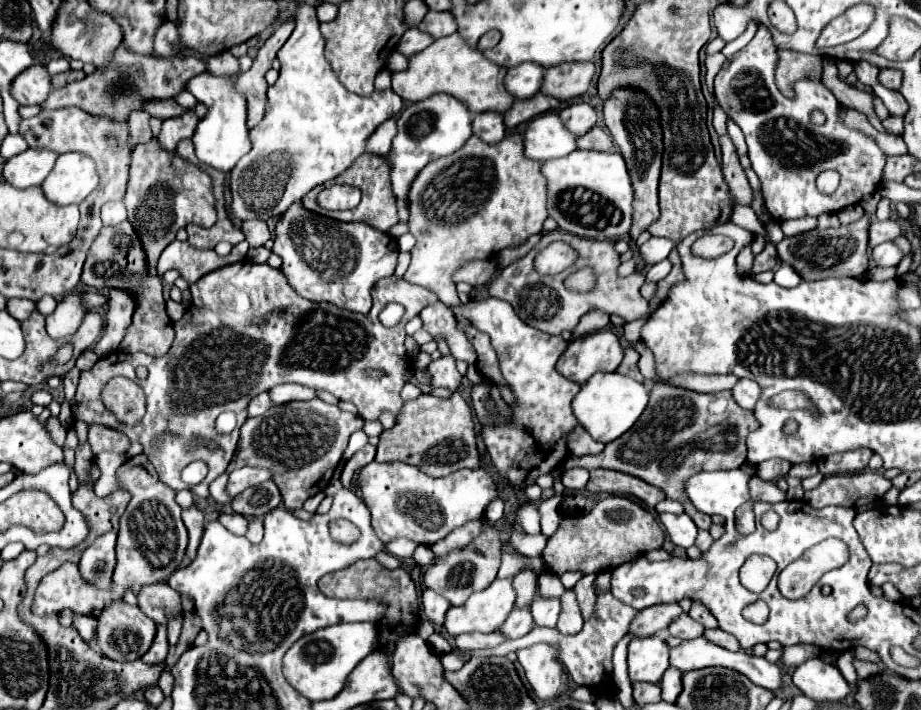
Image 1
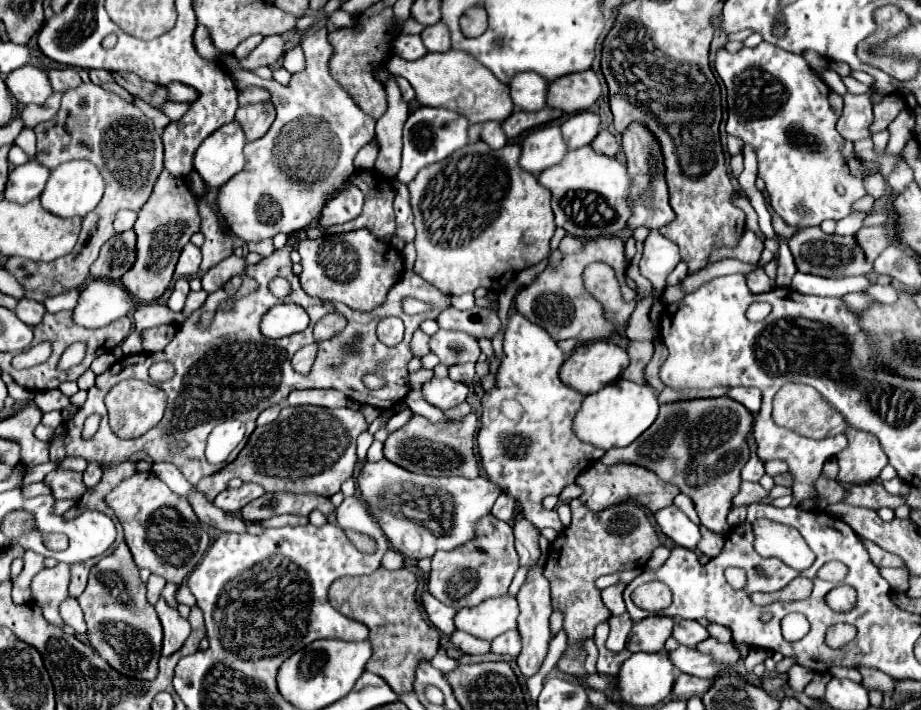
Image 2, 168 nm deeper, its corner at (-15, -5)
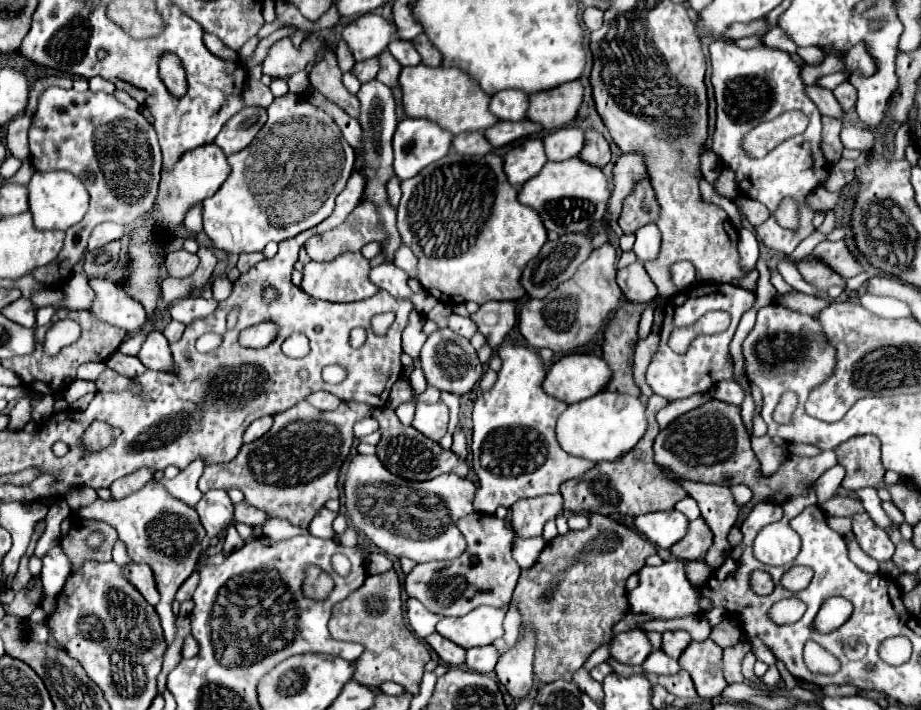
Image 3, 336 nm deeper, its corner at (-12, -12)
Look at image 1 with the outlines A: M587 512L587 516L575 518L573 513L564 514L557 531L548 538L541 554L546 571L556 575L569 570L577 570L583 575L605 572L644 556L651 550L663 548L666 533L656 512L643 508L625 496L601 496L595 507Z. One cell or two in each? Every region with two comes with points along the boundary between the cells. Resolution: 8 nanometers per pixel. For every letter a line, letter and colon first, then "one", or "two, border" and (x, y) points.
A: one

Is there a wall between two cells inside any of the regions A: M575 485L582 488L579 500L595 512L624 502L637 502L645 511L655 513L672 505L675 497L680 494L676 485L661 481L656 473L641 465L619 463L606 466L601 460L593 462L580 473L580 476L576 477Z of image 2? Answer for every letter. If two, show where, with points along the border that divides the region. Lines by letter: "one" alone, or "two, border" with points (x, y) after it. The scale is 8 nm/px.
A: one

